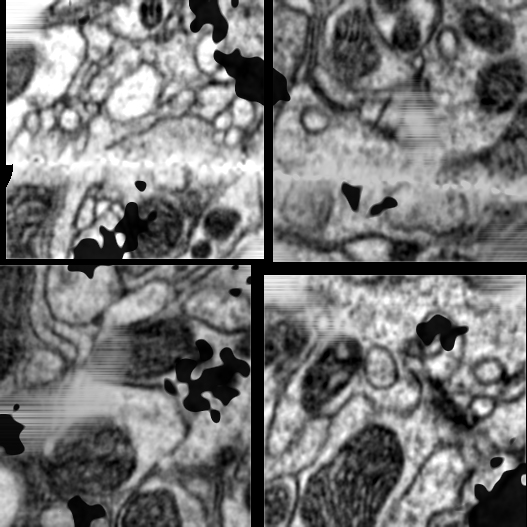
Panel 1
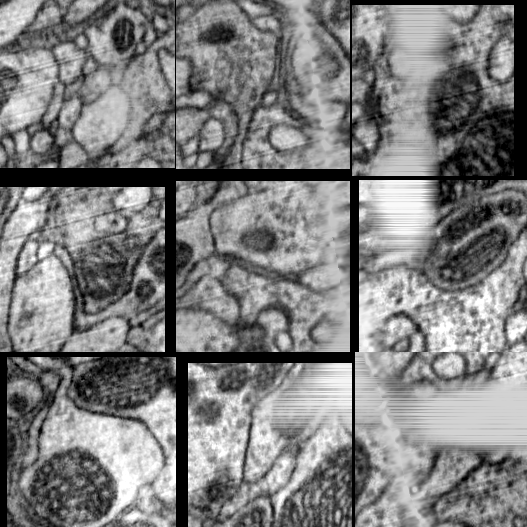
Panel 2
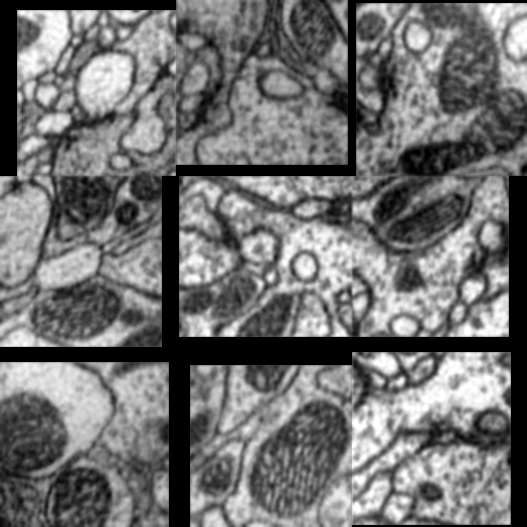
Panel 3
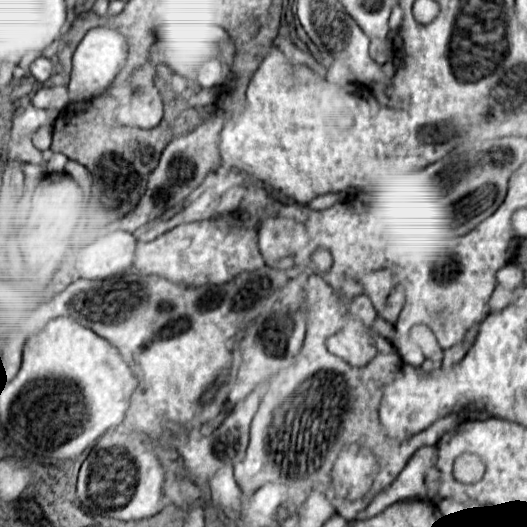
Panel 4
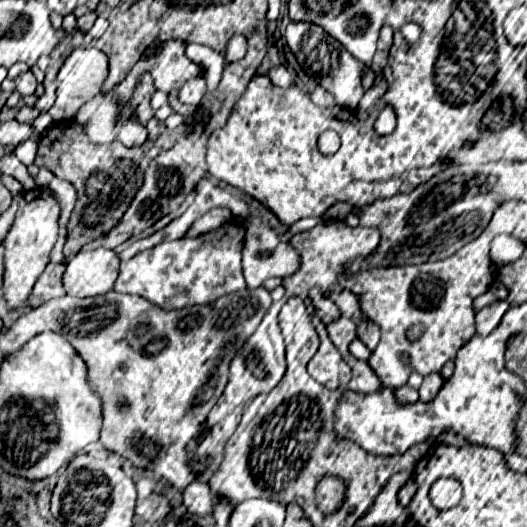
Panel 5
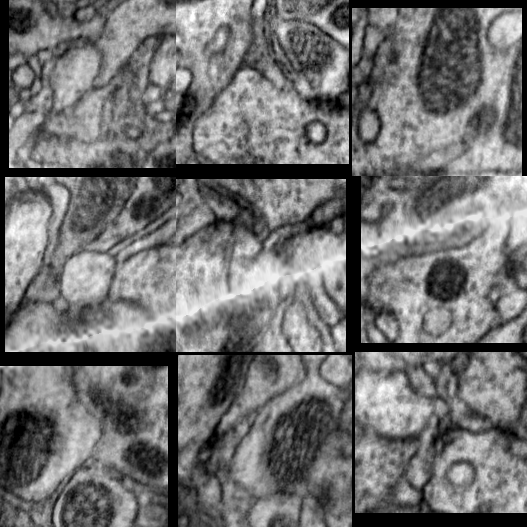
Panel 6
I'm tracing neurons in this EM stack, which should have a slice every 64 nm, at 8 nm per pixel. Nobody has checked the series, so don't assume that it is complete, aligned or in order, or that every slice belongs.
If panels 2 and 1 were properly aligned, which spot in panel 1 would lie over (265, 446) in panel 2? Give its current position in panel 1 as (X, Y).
(290, 423)

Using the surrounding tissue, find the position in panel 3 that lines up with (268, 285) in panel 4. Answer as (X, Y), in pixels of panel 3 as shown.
(252, 291)

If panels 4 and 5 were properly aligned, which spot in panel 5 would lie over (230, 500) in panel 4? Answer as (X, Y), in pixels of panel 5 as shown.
(205, 520)

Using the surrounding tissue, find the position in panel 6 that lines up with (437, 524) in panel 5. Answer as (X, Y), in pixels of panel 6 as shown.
(451, 508)

